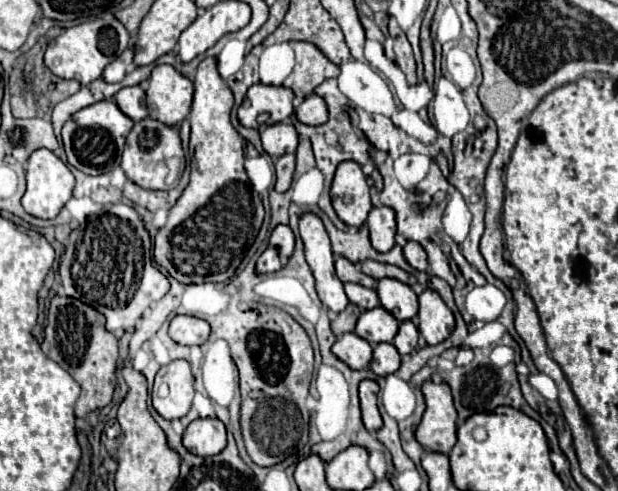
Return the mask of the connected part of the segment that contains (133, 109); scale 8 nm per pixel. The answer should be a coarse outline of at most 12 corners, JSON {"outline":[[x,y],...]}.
{"outline":[[126,86],[114,102],[134,122],[148,116],[146,94]]}

